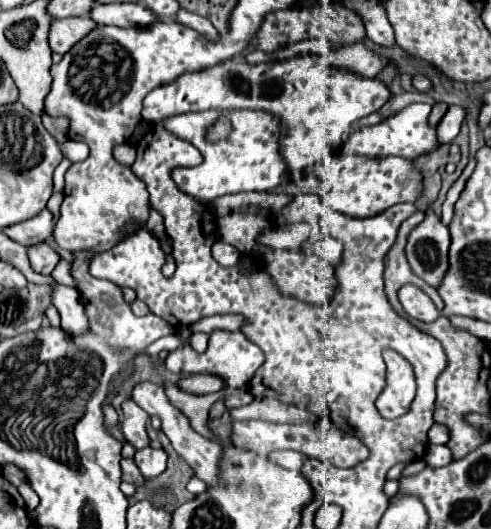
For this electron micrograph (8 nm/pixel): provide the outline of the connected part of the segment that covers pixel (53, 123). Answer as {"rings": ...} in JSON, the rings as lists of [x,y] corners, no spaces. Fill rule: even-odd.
{"rings":[[[42,114],[42,122],[44,122],[44,128],[48,128],[48,132],[52,132],[52,136],[56,136],[60,144],[68,140],[68,128],[70,128],[68,118],[54,118],[48,114]]]}

